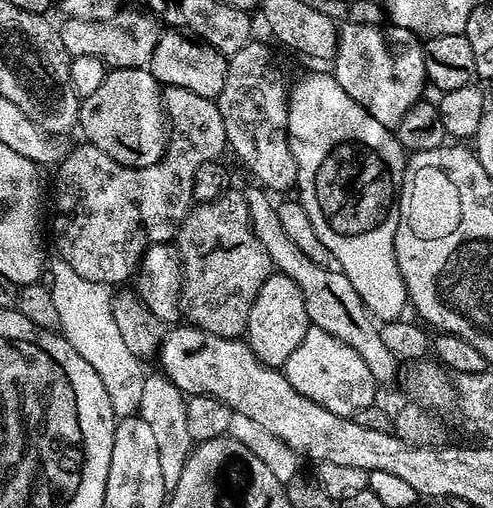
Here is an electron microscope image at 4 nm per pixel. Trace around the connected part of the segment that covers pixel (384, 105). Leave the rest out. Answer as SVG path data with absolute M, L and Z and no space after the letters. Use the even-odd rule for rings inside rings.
M377 24L340 25L337 34L337 55L331 61L331 75L351 94L351 98L375 122L396 129L397 123L426 95L427 79L424 68L422 41L411 30L388 26L380 28Z

